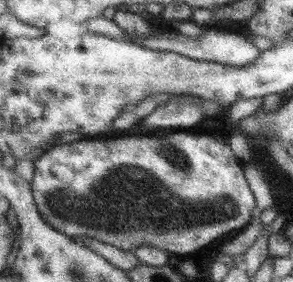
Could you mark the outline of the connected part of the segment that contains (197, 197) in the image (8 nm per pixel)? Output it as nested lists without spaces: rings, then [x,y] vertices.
[[[194,129],[194,131],[196,133],[192,133],[192,131],[190,133],[176,131],[176,133],[168,133],[168,135],[156,132],[152,133],[152,137],[147,134],[128,136],[113,134],[104,137],[84,137],[71,143],[54,145],[53,149],[46,150],[34,160],[31,190],[33,191],[33,198],[40,216],[46,221],[46,224],[72,239],[80,237],[98,239],[102,243],[118,247],[118,249],[124,249],[124,251],[130,251],[130,253],[134,253],[136,247],[148,245],[163,251],[188,255],[188,253],[198,251],[200,247],[206,247],[206,245],[219,239],[222,235],[226,235],[226,233],[230,233],[235,229],[246,228],[252,220],[252,211],[256,208],[256,198],[254,198],[254,193],[250,190],[246,178],[244,178],[246,164],[236,157],[224,139],[214,137],[212,133],[202,132],[200,129]]]

